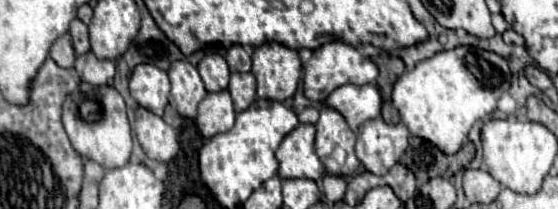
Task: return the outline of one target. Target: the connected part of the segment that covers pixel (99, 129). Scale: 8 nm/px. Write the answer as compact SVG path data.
M80 83L76 91L66 95L62 105L62 123L72 147L82 157L96 159L96 163L100 163L104 169L122 167L128 163L132 151L132 133L126 117L126 103L112 85L92 87L88 83Z

